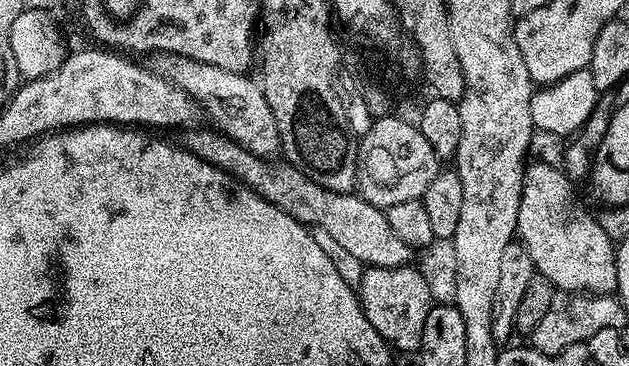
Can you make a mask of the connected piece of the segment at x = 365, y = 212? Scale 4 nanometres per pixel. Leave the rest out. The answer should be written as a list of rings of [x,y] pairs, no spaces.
[[[200,127],[184,132],[186,135],[183,146],[195,157],[223,169],[223,173],[230,175],[234,181],[242,183],[245,187],[250,187],[259,197],[271,201],[271,205],[275,205],[279,209],[283,209],[283,213],[295,217],[295,221],[305,224],[310,229],[314,227],[324,229],[330,237],[335,237],[335,241],[341,243],[343,249],[347,249],[347,253],[353,254],[363,265],[368,267],[404,267],[410,262],[411,248],[396,235],[395,229],[391,229],[382,208],[371,205],[357,193],[335,193],[331,189],[323,189],[323,185],[315,185],[315,181],[311,181],[311,177],[307,177],[298,167],[292,167],[289,162],[281,161],[281,164],[276,167],[273,161],[260,159],[255,153],[243,149],[243,145],[229,139],[221,131],[216,129],[208,129],[209,131],[207,131]]]

